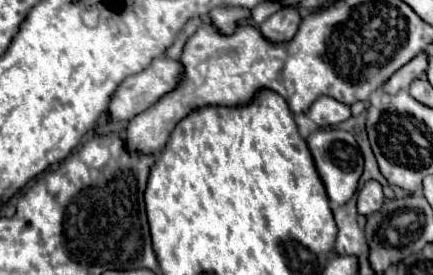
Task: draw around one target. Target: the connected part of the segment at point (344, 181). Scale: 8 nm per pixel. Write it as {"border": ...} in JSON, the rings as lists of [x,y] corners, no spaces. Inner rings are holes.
{"border":[[[319,129],[307,137],[307,145],[315,159],[317,171],[325,183],[329,199],[339,205],[347,203],[355,195],[363,173],[363,155],[355,137],[349,131],[341,131],[341,129]]]}

